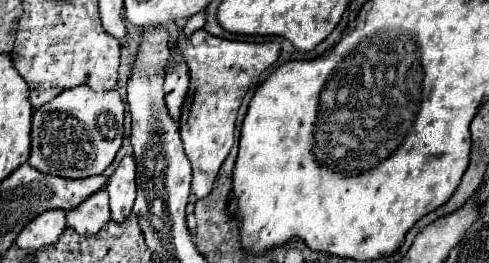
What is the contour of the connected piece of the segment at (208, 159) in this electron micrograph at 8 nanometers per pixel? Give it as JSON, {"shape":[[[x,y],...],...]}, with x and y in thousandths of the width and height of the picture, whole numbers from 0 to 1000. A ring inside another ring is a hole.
{"shape":[[[409,110],[380,148],[376,209],[389,262],[389,338],[372,399],[368,513],[380,597],[393,620],[393,734],[401,757],[417,757],[434,726],[446,643],[479,551],[479,475],[491,392],[511,323],[528,316],[532,278],[569,224],[573,163],[470,156],[434,141]]]}

